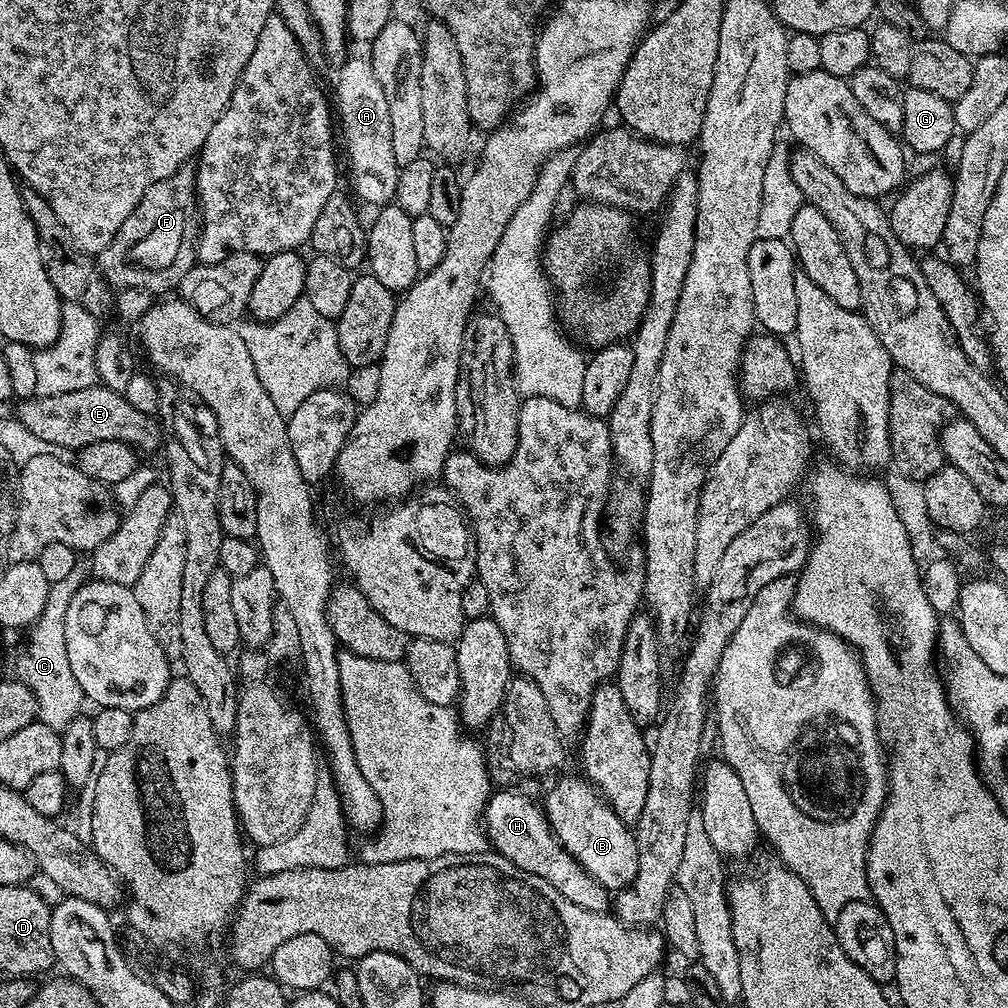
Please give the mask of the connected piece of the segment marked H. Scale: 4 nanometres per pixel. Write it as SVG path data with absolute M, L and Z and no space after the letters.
M498 790L488 799L487 806L484 807L483 826L488 833L489 845L500 855L506 857L514 866L550 882L566 902L574 902L574 906L582 906L582 910L591 912L608 912L610 908L610 890L584 869L584 867L573 858L567 850L560 844L560 839L556 837L556 832L552 828L552 823L548 821L548 813L544 811L539 803L536 804L528 796L523 796L520 790Z

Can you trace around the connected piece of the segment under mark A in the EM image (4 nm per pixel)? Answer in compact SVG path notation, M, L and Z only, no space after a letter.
M367 55L351 56L339 65L340 73L336 76L334 106L338 115L338 128L344 134L344 144L348 150L348 172L352 175L352 188L357 196L355 199L383 206L396 195L401 169L392 148L390 106L378 83L378 77L374 75L371 59Z

